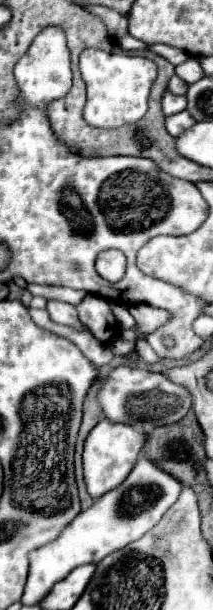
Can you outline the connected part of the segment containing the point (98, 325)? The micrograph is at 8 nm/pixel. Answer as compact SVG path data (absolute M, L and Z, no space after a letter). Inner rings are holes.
M87 294L75 308L79 312L79 320L91 330L91 334L99 342L105 344L115 338L117 322L115 322L115 316L105 300L101 300L99 296Z

